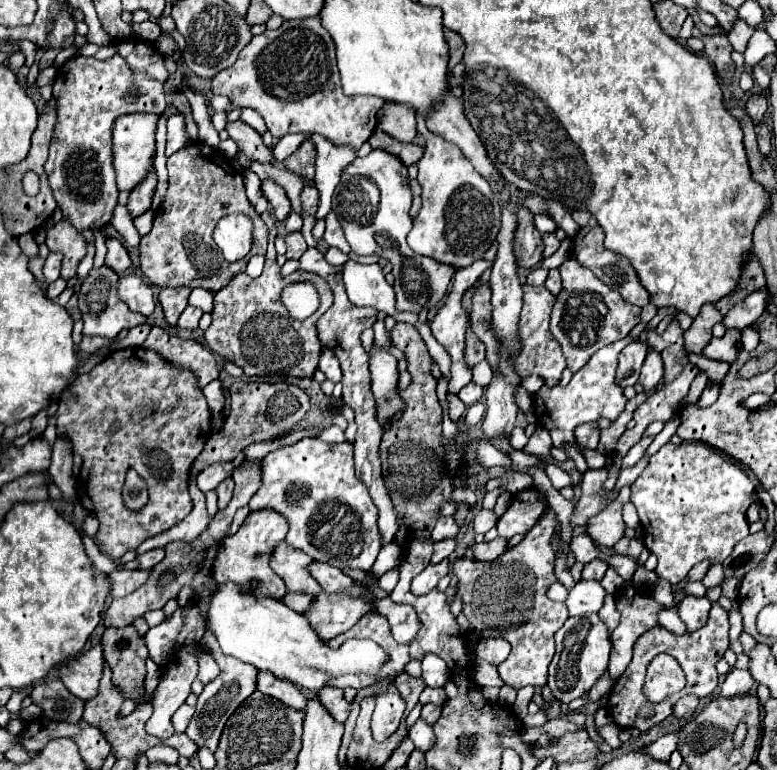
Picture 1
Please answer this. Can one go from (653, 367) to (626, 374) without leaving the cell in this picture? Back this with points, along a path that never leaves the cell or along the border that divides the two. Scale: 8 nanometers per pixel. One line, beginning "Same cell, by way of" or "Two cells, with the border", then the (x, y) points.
Two cells, with the border (638, 382), (641, 367), (643, 366), (646, 356), (648, 355), (648, 352), (650, 350)

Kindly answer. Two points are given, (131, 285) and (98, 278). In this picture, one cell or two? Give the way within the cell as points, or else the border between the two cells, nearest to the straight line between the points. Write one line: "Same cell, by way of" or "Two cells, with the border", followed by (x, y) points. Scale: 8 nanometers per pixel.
Two cells, with the border (120, 276), (117, 293), (121, 301), (124, 301), (131, 311), (142, 313), (142, 316), (147, 317)

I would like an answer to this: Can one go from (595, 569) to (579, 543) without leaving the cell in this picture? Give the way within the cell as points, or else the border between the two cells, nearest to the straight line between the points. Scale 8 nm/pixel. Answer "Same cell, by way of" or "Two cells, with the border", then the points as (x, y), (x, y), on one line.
Two cells, with the border (584, 564), (587, 564), (589, 563), (589, 561), (593, 561), (593, 559), (596, 558), (607, 560)

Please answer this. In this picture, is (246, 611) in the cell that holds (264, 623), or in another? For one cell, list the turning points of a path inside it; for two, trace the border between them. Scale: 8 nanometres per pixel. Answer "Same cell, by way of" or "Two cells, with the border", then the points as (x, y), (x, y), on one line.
Same cell, by way of (254, 618)

